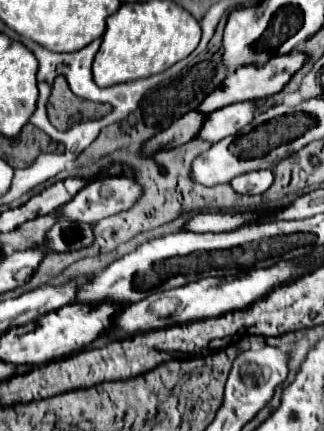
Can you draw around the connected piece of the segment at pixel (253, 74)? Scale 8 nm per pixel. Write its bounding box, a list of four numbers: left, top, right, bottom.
[198,50,308,112]

